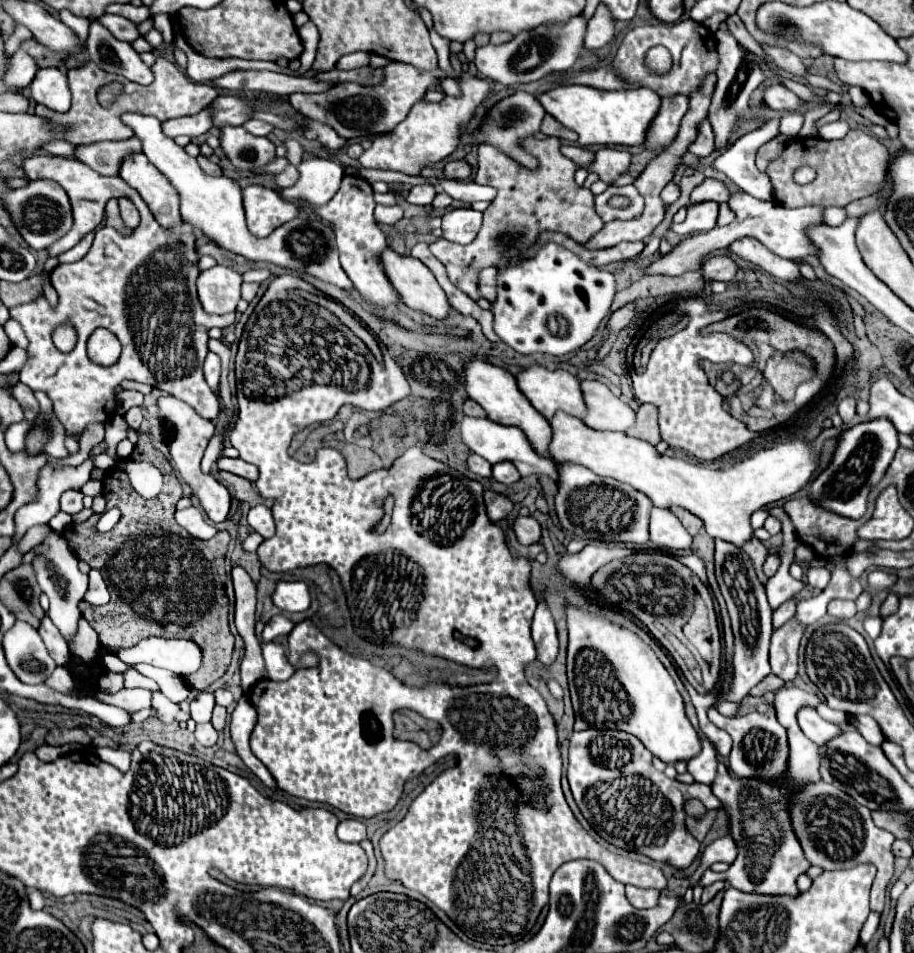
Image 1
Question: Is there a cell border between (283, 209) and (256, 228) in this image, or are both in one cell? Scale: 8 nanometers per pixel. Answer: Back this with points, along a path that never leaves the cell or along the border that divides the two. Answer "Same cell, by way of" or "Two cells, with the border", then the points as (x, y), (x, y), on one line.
Same cell, by way of (263, 221)

